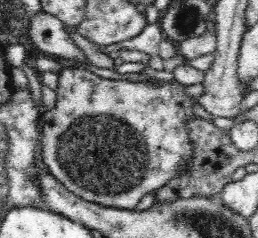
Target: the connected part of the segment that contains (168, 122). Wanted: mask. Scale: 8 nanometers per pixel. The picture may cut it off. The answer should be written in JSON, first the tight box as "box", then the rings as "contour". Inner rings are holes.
{"box":[38,65,197,210],"contour":[[[69,65],[68,68],[58,72],[58,88],[56,96],[56,105],[52,109],[42,109],[40,116],[41,136],[38,143],[40,161],[45,169],[50,172],[67,190],[79,198],[98,204],[107,208],[116,208],[123,210],[133,210],[143,196],[153,193],[157,188],[164,187],[174,176],[185,175],[186,168],[190,165],[190,156],[192,153],[192,144],[187,136],[186,122],[195,117],[191,105],[197,103],[193,97],[184,93],[185,86],[179,84],[176,80],[173,82],[141,82],[133,83],[130,81],[115,81],[100,78],[83,66]]]}

